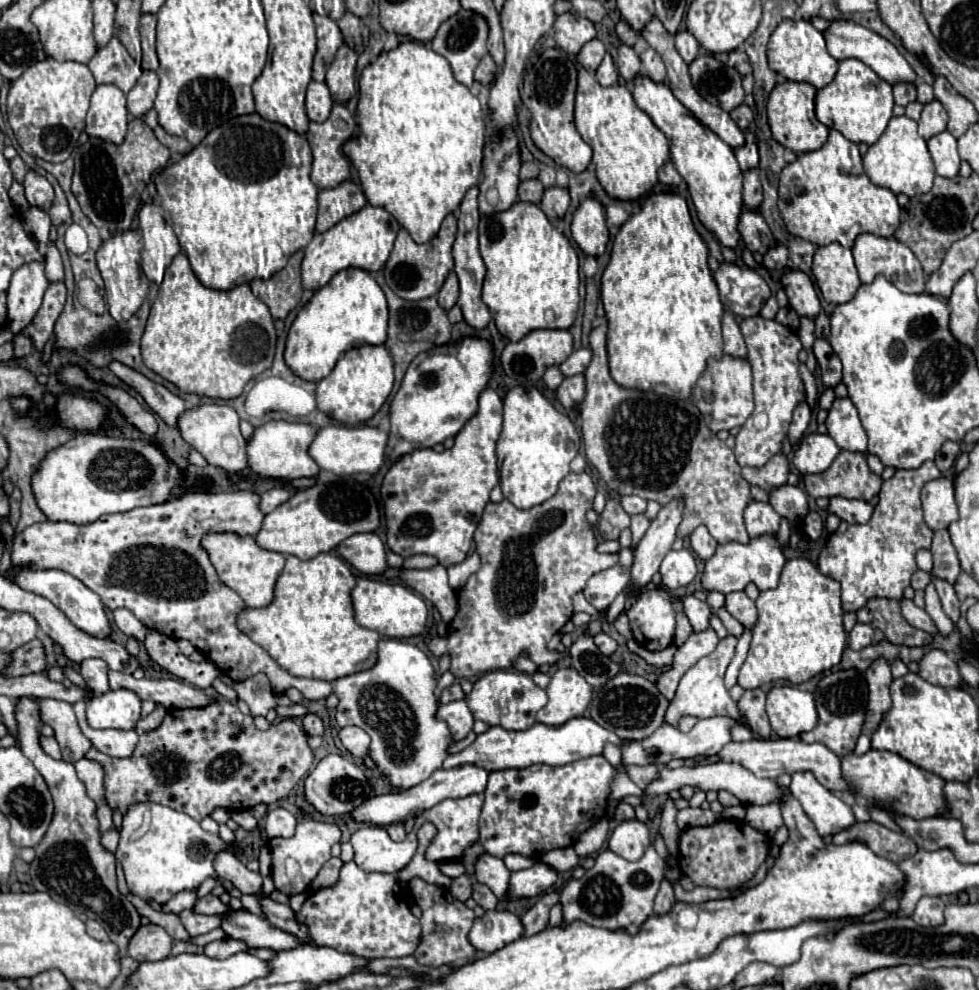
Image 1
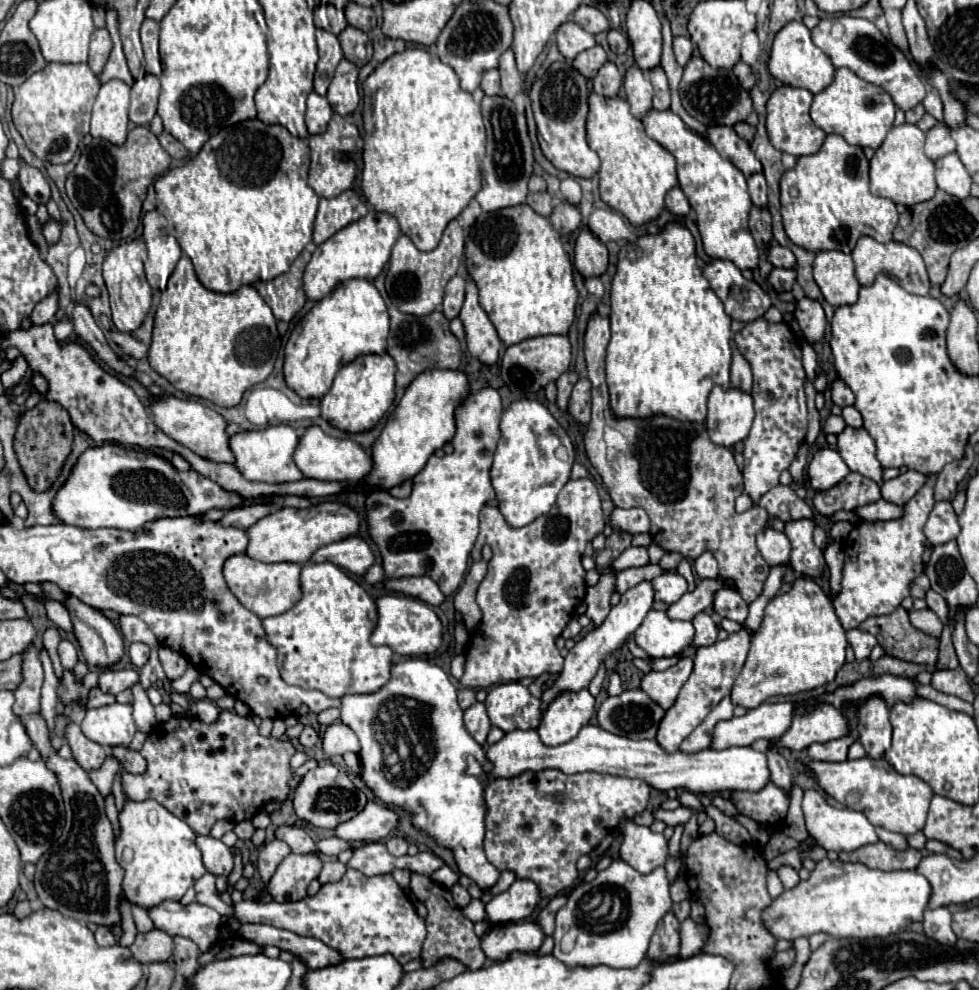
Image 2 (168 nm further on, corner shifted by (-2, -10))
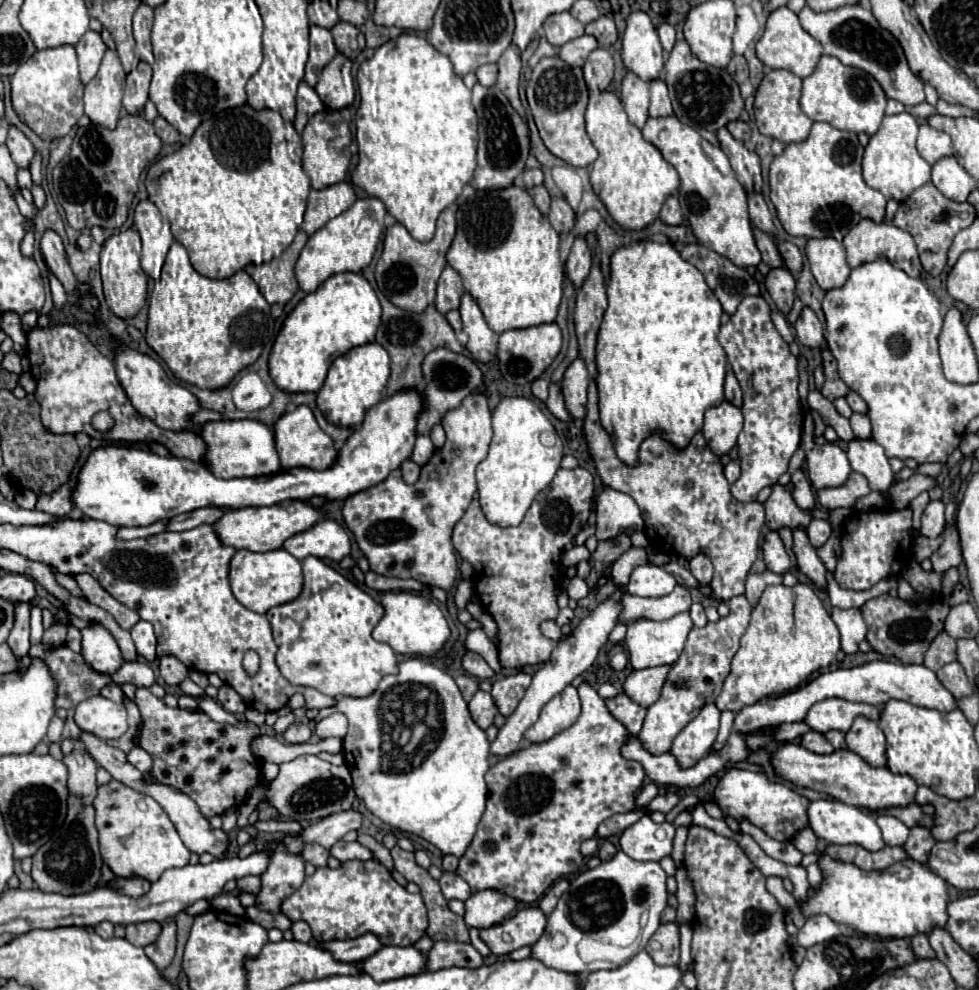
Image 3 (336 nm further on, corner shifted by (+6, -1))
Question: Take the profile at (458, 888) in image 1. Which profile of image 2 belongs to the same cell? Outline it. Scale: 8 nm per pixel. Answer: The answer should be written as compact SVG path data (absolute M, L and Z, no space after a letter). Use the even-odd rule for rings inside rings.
M458 883L450 891L452 891L452 897L454 897L454 901L456 901L458 907L466 907L472 901L472 897L468 895L468 891L462 885L458 885Z

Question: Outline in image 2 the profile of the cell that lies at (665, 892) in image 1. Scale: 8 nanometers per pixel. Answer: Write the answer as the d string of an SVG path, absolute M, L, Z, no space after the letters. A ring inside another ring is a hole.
M668 911L660 919L660 923L652 935L650 949L648 949L648 955L652 959L670 961L672 957L678 957L678 927L680 927L680 923L672 911Z

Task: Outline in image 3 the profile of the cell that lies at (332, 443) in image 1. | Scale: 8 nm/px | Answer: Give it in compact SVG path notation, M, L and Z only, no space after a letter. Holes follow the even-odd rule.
M296 406L294 410L286 410L272 426L274 440L276 440L276 452L280 456L280 466L284 470L290 468L312 468L312 470L324 470L332 466L332 460L336 460L336 448L332 444L332 438L320 430L312 410L308 406Z

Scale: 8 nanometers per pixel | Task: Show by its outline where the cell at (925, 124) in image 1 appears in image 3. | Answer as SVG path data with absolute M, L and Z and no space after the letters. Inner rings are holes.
M922 124L918 134L918 152L928 164L936 164L940 158L952 156L950 136L928 124Z

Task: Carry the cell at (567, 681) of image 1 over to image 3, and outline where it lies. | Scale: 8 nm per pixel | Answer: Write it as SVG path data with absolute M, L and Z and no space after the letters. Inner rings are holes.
M566 686L558 696L554 696L540 712L540 718L530 726L524 738L532 744L546 742L556 734L570 728L580 716L580 698L574 686Z

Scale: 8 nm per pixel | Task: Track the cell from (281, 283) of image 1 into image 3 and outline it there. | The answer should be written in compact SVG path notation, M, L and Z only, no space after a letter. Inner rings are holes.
M298 232L294 242L274 260L264 262L256 268L254 278L256 284L262 292L262 296L270 302L270 304L280 304L284 306L298 290L298 282L294 276L294 264L298 260L300 250L304 248L308 240L306 232Z

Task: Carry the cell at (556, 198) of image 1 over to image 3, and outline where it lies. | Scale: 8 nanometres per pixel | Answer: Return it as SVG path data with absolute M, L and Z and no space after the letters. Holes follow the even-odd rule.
M554 198L552 200L552 208L548 212L548 220L550 220L552 228L558 234L566 234L566 232L572 230L576 214L574 214L574 210L570 208L570 204L564 198Z

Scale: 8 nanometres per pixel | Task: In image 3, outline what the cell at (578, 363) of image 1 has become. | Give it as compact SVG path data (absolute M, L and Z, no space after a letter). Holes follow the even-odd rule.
M550 384L550 396L548 396L548 400L546 400L546 406L548 406L548 410L550 410L558 420L570 422L570 414L568 414L568 410L566 410L566 406L564 406L562 390L560 390L558 384Z

